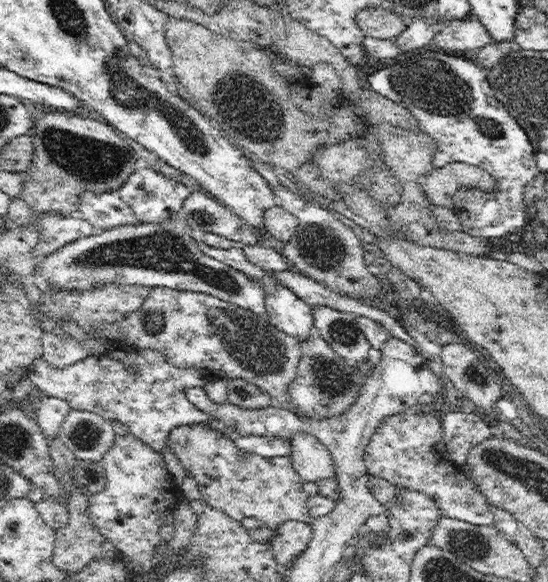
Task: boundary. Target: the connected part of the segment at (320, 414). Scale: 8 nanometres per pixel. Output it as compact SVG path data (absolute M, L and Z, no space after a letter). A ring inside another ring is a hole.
M315 330L315 334L300 342L301 360L297 376L290 384L291 404L306 418L324 418L342 415L361 396L363 375L354 363L342 359Z

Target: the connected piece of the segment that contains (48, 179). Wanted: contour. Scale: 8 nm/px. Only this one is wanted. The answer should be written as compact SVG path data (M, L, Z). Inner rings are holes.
M47 108L39 119L31 117L29 134L31 143L34 143L34 156L29 168L22 173L23 186L19 197L30 205L33 212L78 215L77 197L80 192L117 193L134 173L136 146L123 135L116 134L106 121Z

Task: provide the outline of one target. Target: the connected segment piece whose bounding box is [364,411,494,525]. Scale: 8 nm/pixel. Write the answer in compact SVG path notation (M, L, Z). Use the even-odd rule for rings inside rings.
M436 412L388 416L369 440L365 448L365 466L370 476L378 476L390 484L416 489L433 497L440 514L475 525L494 525L487 498L474 487L462 472L454 472L453 463L440 457L434 444L442 438L441 417Z

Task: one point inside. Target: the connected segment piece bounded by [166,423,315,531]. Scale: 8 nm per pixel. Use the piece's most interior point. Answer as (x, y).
(238, 483)

